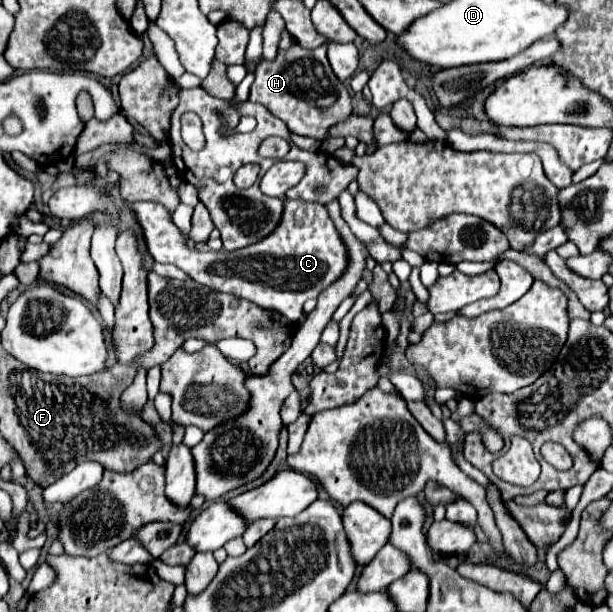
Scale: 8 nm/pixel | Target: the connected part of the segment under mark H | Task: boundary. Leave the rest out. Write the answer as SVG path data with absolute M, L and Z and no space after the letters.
M291 45L287 51L279 49L275 61L261 61L255 69L255 81L251 85L251 103L259 103L279 117L291 133L327 139L327 129L351 115L351 95L347 87L335 77L327 61L327 47L303 49Z

